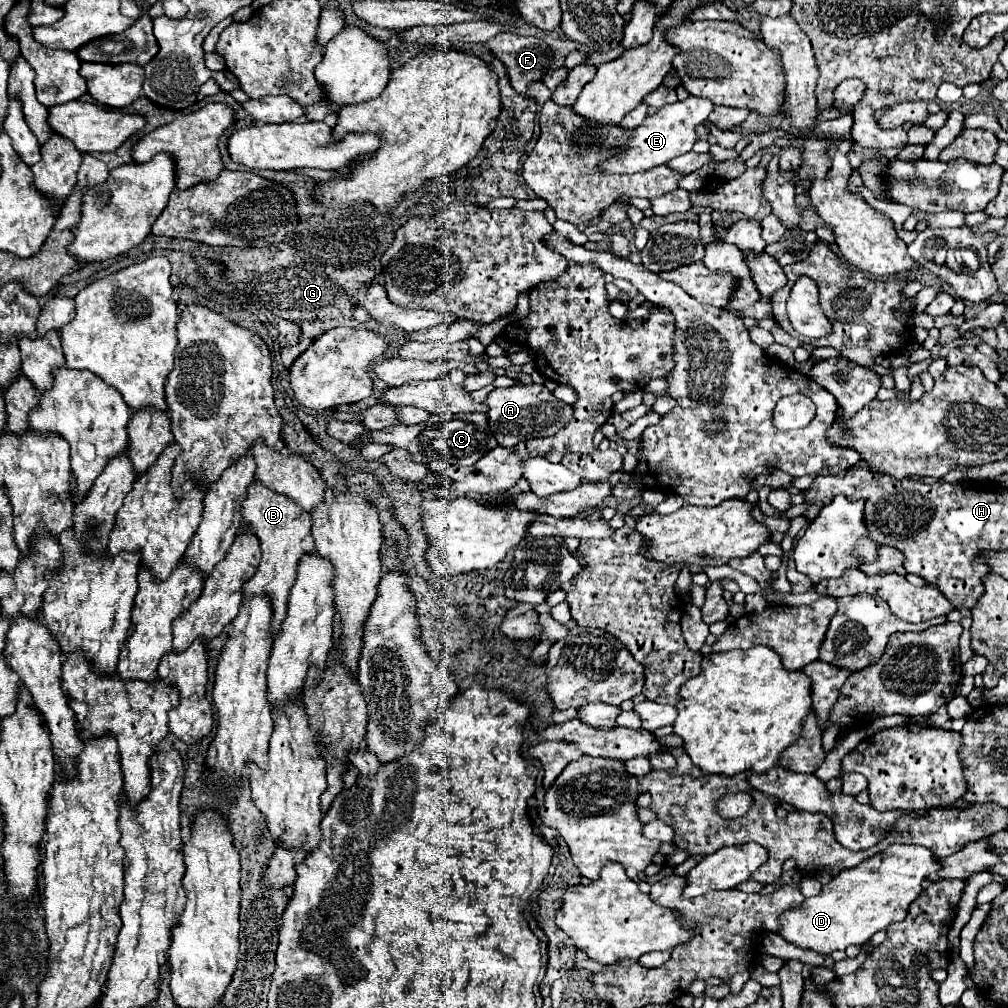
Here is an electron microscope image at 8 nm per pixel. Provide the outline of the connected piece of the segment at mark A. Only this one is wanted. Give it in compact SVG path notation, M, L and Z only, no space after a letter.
M543 384L495 388L487 396L487 404L489 424L493 424L493 432L497 432L497 442L501 446L515 446L521 440L553 436L573 418L573 406L555 398L553 392L547 390Z

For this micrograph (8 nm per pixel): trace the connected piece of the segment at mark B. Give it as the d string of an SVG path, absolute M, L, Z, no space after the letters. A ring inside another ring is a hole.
M255 478L247 488L247 498L243 500L243 524L247 526L249 532L253 532L259 538L263 552L255 576L249 578L247 584L243 586L243 596L249 598L261 592L271 596L273 600L271 632L275 638L281 628L281 620L285 618L287 598L295 582L295 568L299 564L299 556L303 556L309 550L315 550L315 540L311 536L311 514L299 508L299 504L295 504L289 496L269 490Z

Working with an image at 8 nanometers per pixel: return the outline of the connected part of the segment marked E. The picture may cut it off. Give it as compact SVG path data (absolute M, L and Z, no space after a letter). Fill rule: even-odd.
M687 96L685 100L677 100L673 104L663 106L657 114L647 116L643 124L635 128L635 132L631 134L631 142L627 144L629 152L609 158L605 164L601 164L601 168L613 174L633 174L633 172L649 170L659 164L667 164L671 158L681 156L693 148L697 140L695 128L709 118L713 108L715 106L709 98L699 98L699 96Z

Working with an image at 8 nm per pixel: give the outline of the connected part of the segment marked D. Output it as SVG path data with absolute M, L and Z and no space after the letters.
M893 844L869 860L863 860L859 866L841 870L829 884L823 886L821 894L805 898L805 902L797 908L785 910L779 934L791 944L811 948L819 954L845 950L851 944L861 946L875 932L893 922L905 920L911 902L915 902L923 892L923 880L931 872L939 870L941 864L929 848Z

